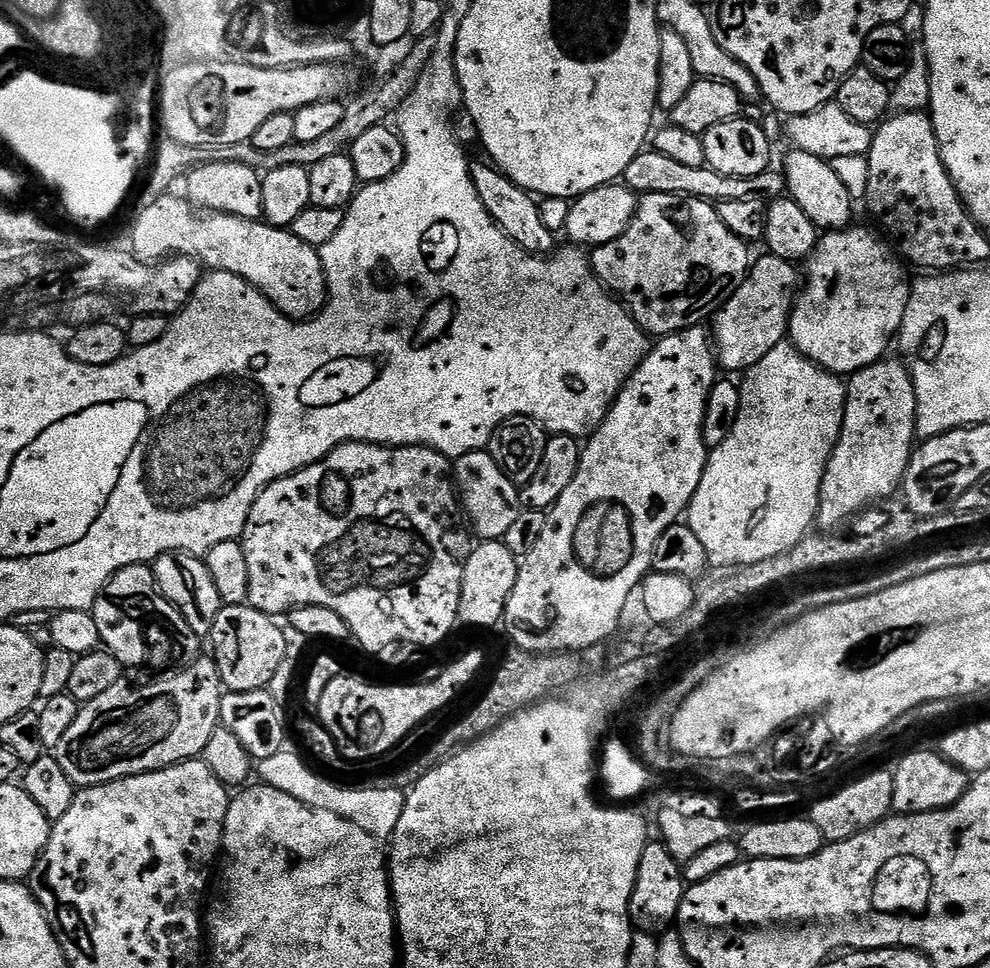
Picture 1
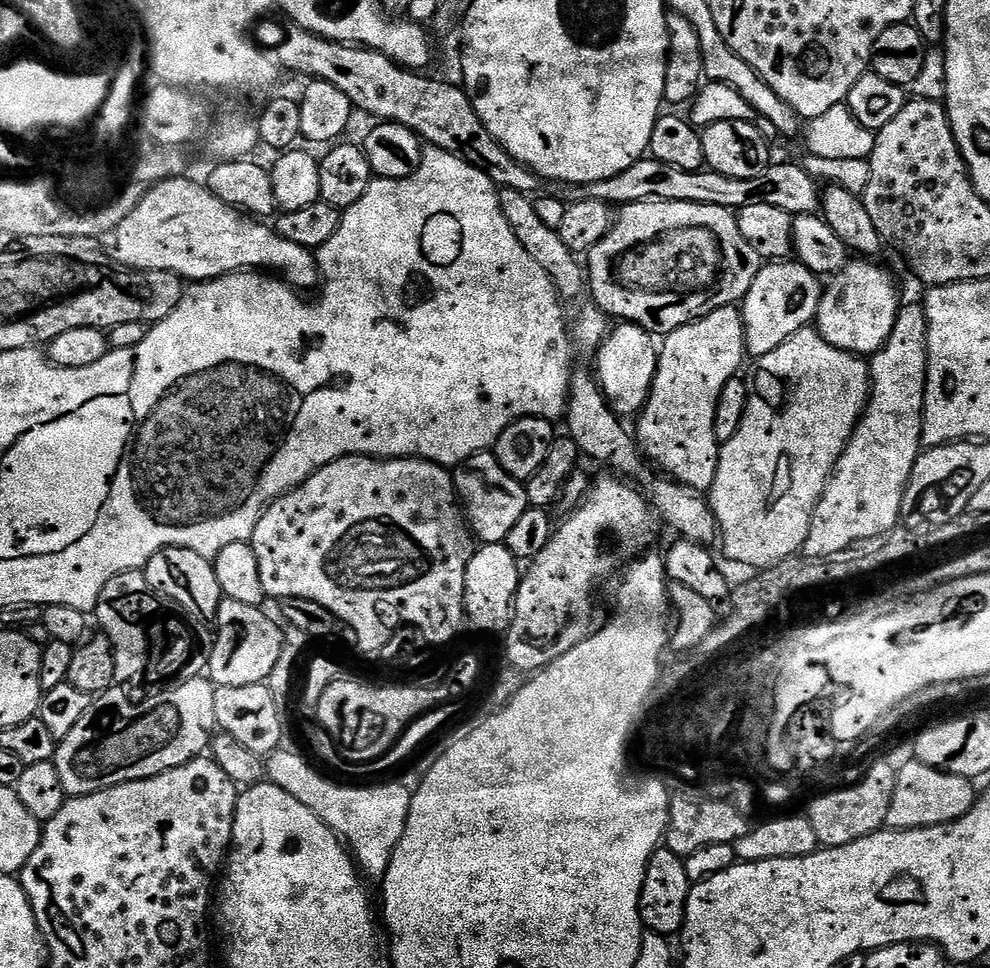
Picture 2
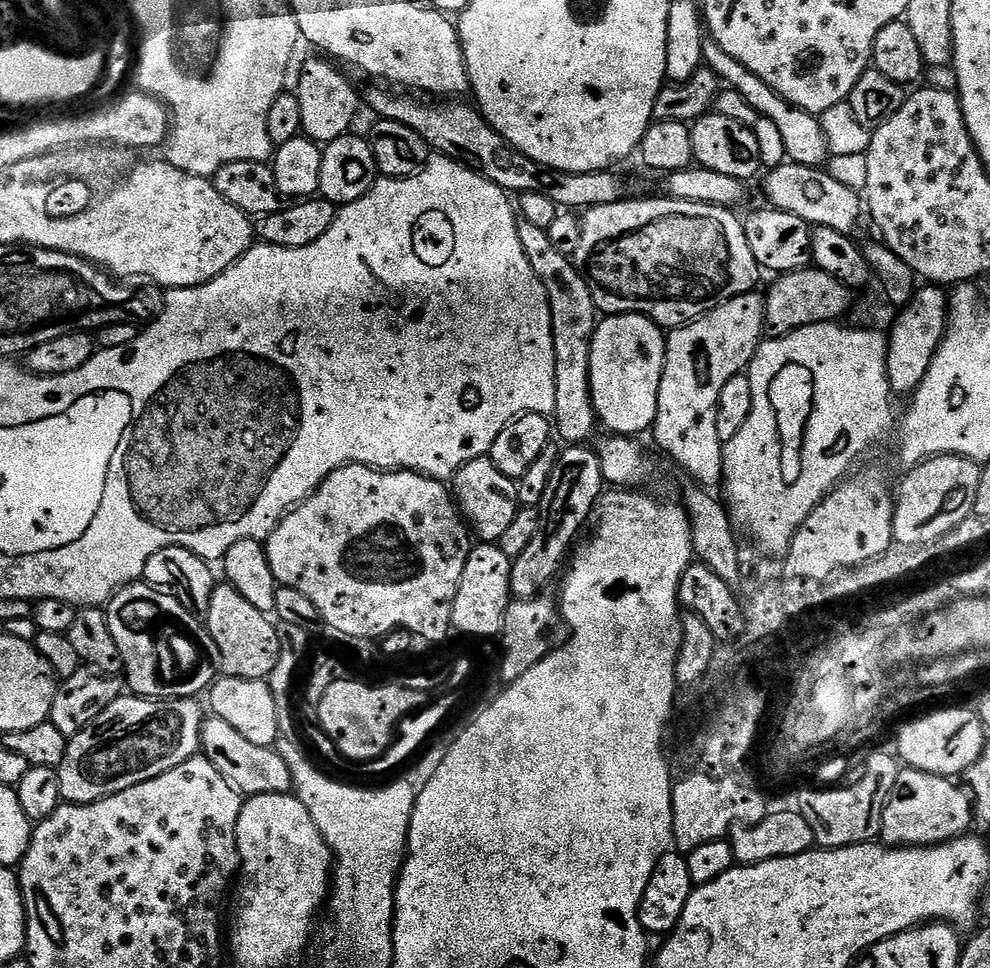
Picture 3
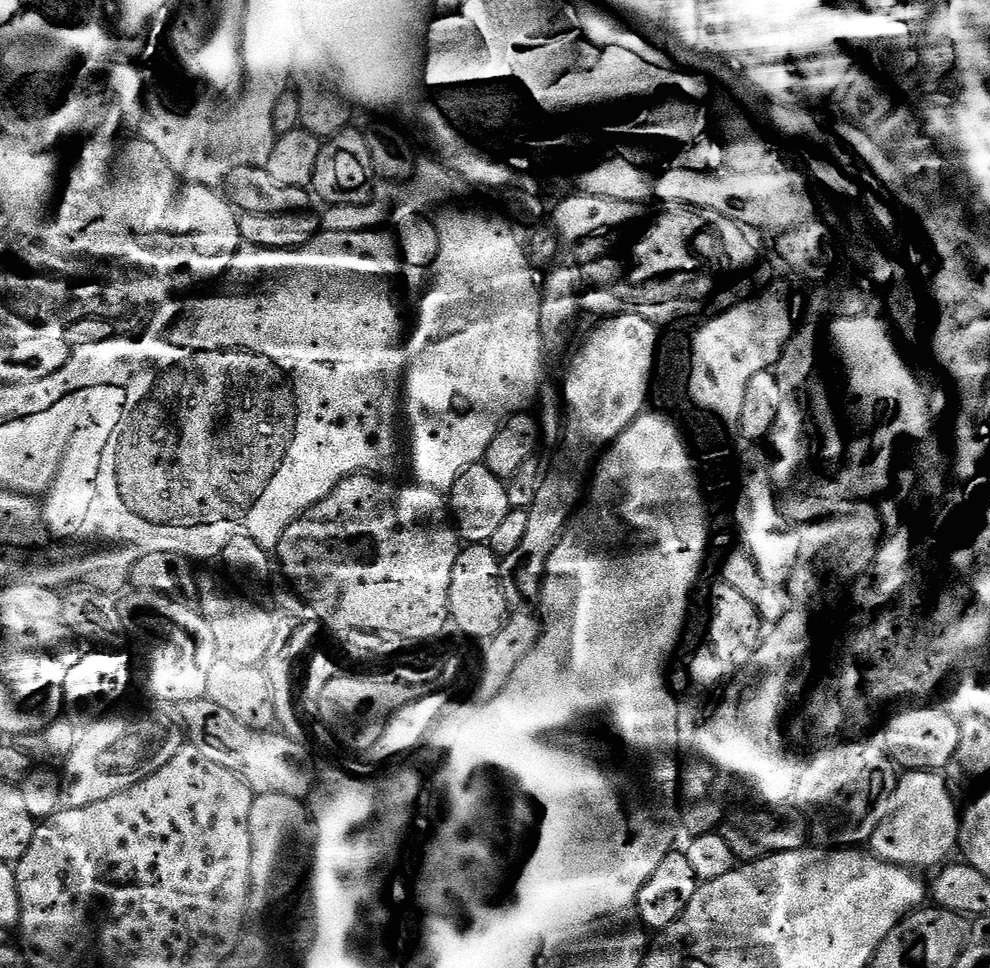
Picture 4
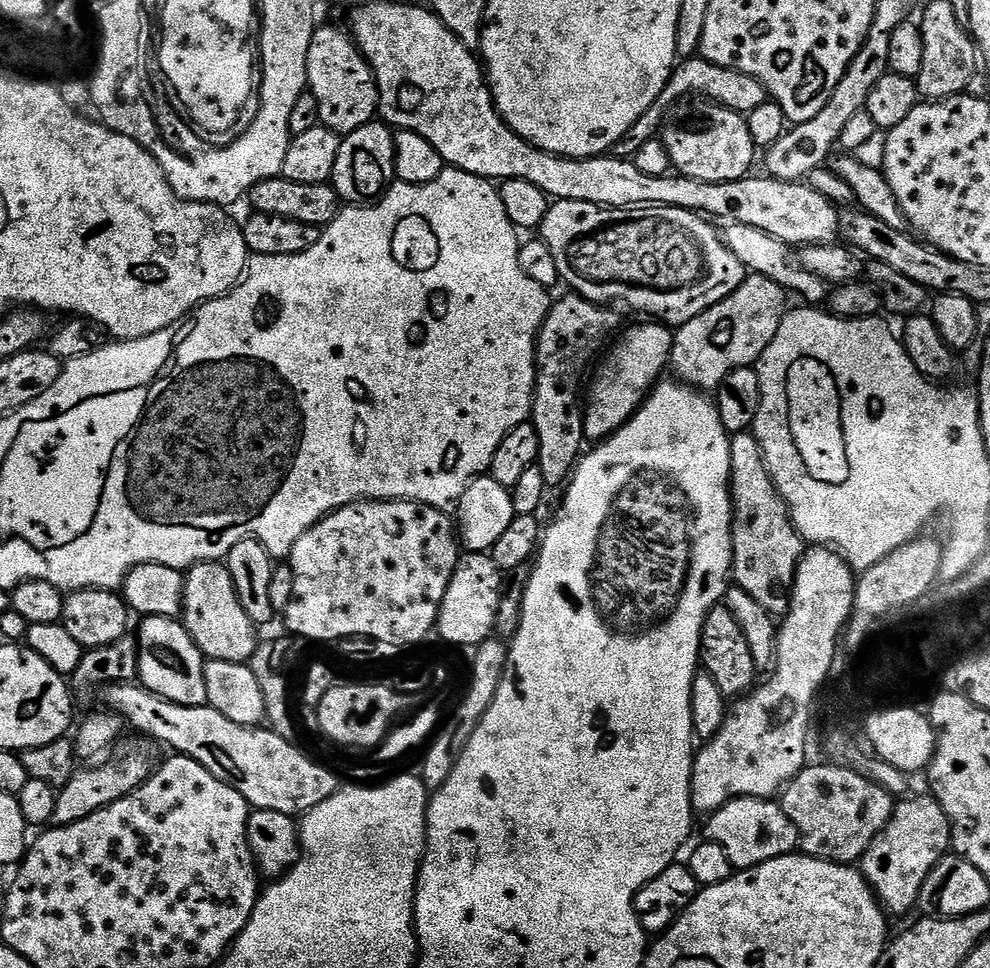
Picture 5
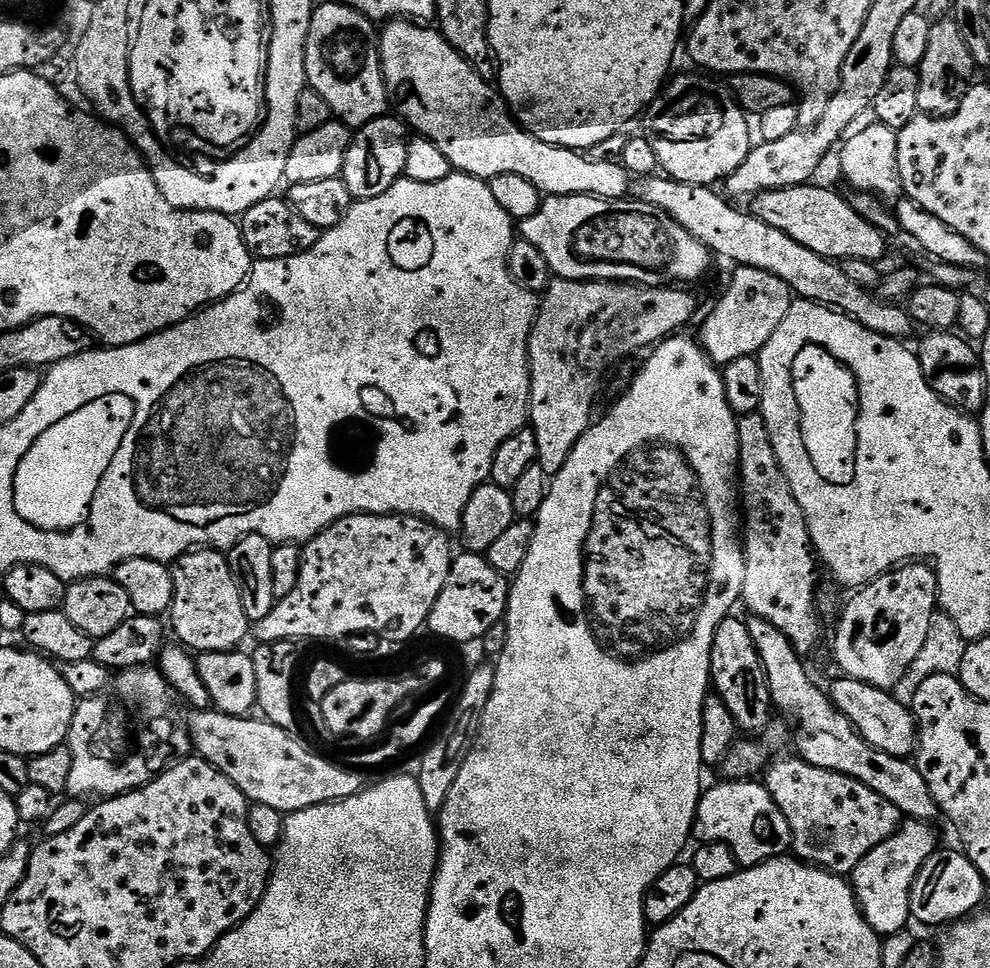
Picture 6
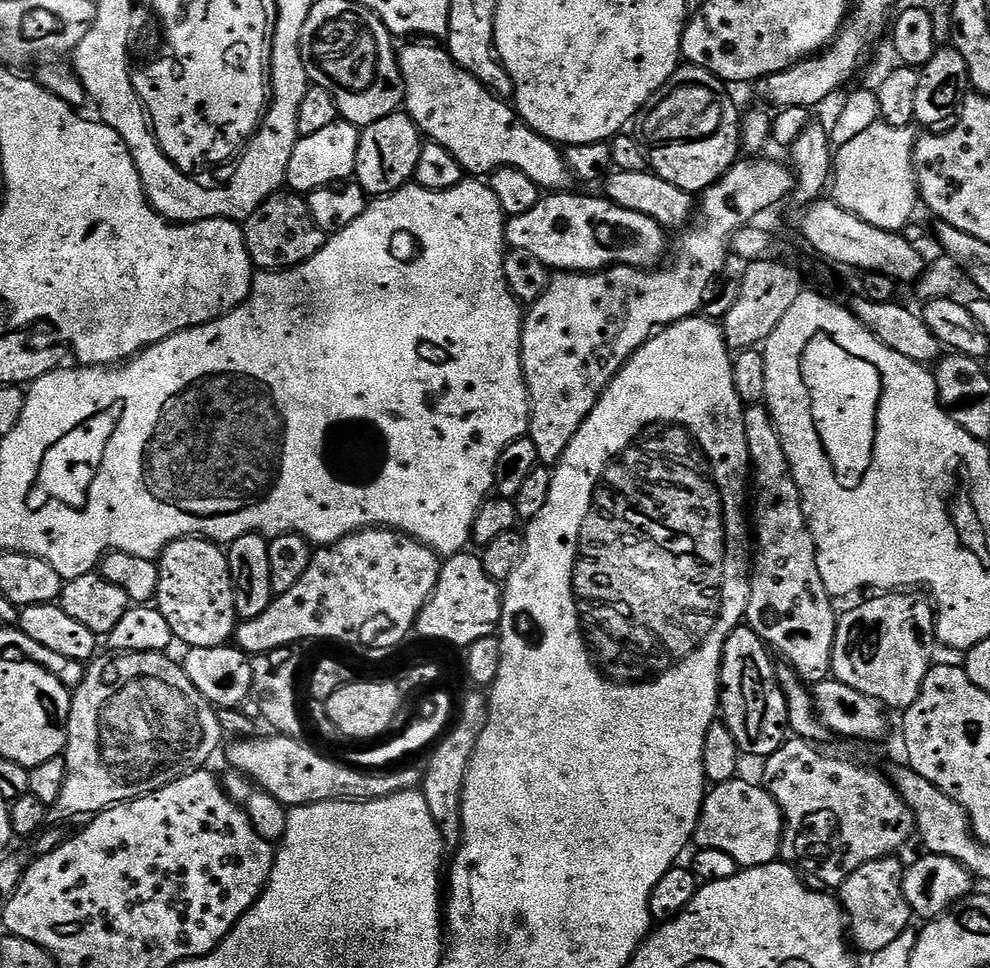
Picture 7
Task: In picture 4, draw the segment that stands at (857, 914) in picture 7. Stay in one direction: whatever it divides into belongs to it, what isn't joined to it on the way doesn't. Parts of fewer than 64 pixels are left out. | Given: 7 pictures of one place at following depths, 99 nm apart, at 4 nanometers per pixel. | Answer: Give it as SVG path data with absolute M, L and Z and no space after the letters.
M908 770L897 779L886 818L878 822L870 841L872 855L882 863L896 864L899 868L909 870L936 870L949 859L947 856L952 851L957 851L962 812L959 807L956 809L956 804L948 793L948 784L940 776L943 775L936 770Z

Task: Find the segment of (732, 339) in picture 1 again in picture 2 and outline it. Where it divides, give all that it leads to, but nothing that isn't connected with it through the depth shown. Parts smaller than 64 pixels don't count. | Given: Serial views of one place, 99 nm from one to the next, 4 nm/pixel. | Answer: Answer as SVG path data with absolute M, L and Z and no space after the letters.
M795 258L773 260L761 266L740 308L747 355L759 358L770 354L770 350L778 350L786 338L809 327L818 314L824 290L821 277Z

